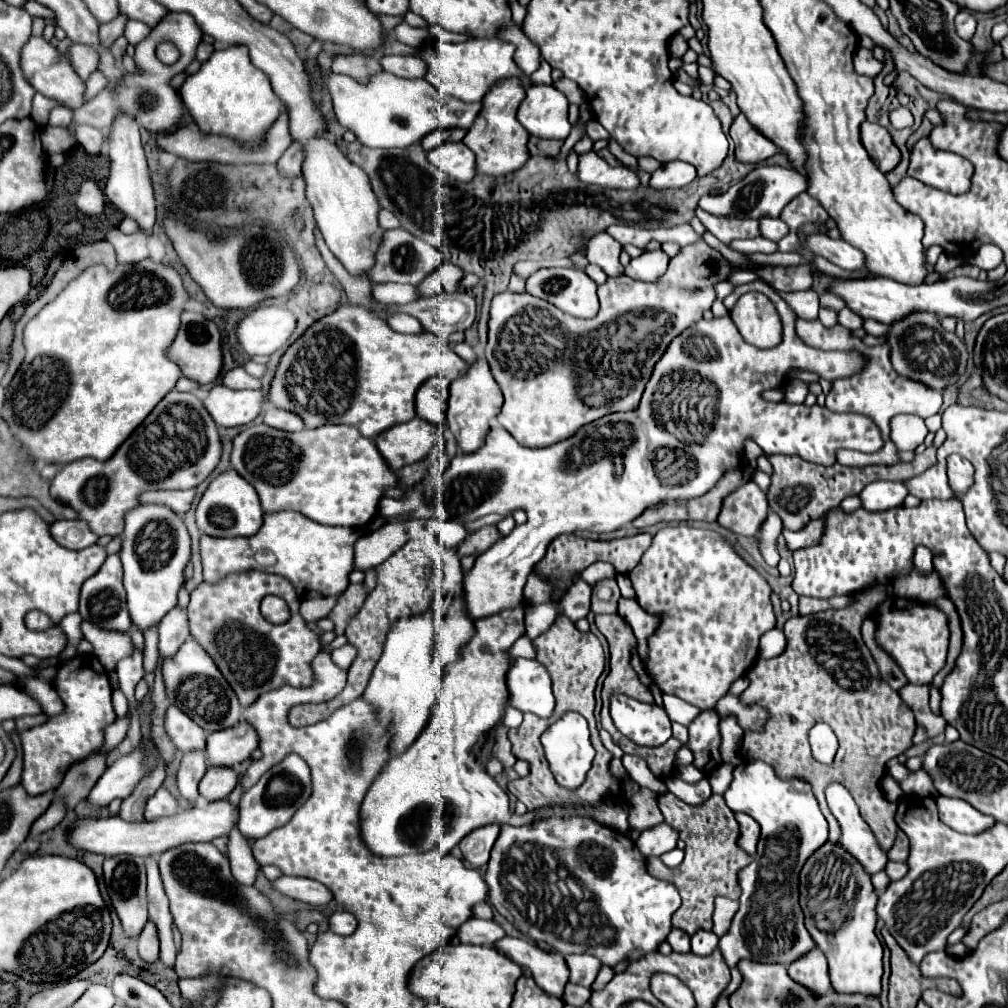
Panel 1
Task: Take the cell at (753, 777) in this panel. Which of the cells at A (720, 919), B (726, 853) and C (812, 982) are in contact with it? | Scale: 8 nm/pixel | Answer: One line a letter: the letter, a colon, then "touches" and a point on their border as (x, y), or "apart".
A: touches (733, 918)
B: touches (739, 872)
C: touches (801, 956)

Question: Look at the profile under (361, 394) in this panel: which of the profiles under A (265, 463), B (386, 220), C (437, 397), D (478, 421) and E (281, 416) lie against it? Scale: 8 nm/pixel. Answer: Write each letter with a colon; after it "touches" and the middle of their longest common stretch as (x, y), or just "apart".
A: touches (343, 423)
B: apart
C: touches (422, 383)
D: touches (462, 375)
E: touches (289, 411)

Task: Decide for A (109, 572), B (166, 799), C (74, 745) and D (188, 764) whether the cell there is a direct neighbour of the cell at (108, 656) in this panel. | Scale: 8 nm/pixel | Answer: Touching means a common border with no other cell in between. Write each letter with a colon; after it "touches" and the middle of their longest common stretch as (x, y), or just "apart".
A: touches (105, 628)
B: apart
C: touches (100, 662)
D: apart

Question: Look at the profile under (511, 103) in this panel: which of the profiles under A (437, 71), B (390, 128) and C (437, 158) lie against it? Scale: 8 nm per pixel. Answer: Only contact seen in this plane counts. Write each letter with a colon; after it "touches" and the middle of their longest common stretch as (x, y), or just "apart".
A: touches (499, 80)
B: touches (476, 115)
C: touches (473, 153)

